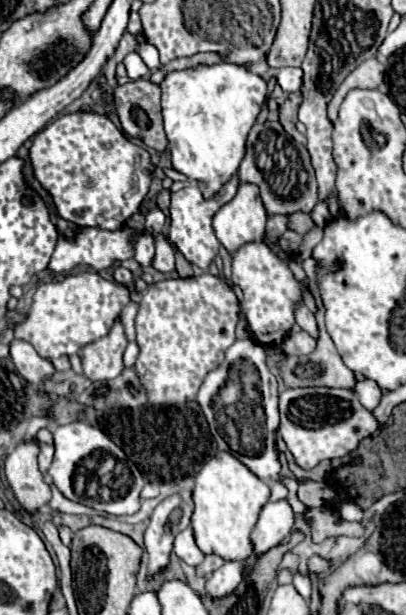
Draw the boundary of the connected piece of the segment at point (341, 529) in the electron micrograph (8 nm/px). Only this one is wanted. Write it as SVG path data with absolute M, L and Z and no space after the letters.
M310 509L308 511L310 523L312 523L312 539L316 543L328 539L328 537L340 537L340 535L348 535L348 537L362 537L364 535L364 525L362 521L344 521L338 513L334 515L328 509Z

